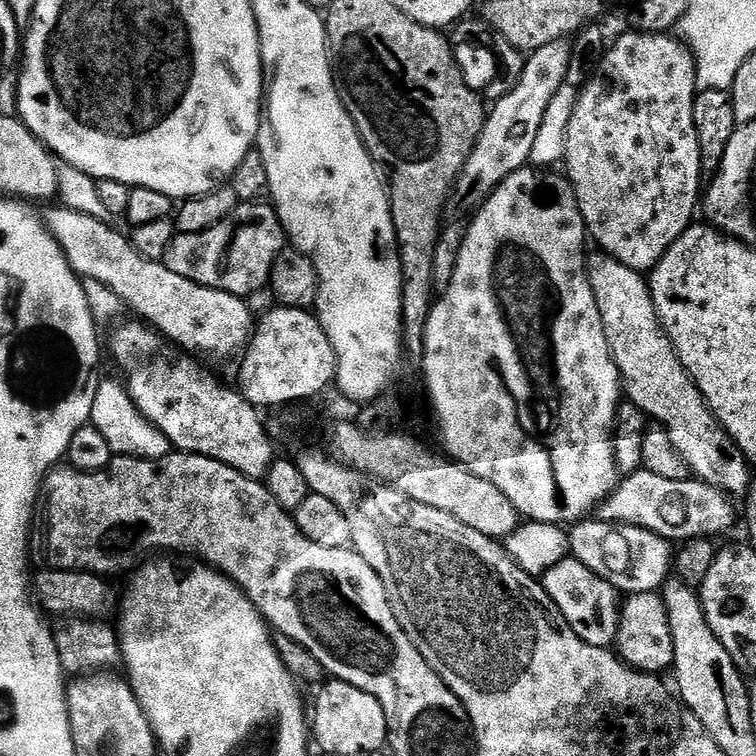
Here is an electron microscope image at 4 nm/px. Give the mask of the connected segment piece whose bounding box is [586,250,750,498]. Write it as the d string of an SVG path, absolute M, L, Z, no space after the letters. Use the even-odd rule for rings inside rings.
M596 250L593 256L591 253L587 257L586 271L594 290L598 314L602 314L606 342L620 371L623 395L645 417L652 419L653 416L656 419L653 421L670 434L674 450L678 450L695 479L720 488L732 498L743 497L750 487L750 465L740 453L740 447L720 425L682 366L672 341L660 327L648 280L603 250Z

